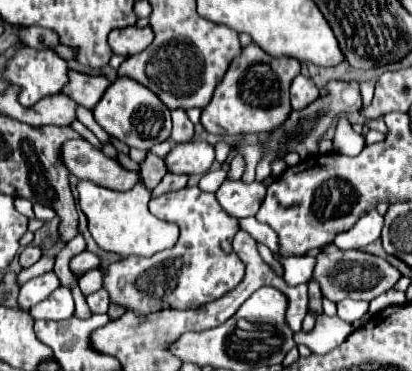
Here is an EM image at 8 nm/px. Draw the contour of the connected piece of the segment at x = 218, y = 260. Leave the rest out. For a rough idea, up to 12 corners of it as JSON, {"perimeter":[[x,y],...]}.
{"perimeter":[[184,187],[150,211],[180,239],[110,265],[110,301],[196,309],[240,285],[238,221]]}

